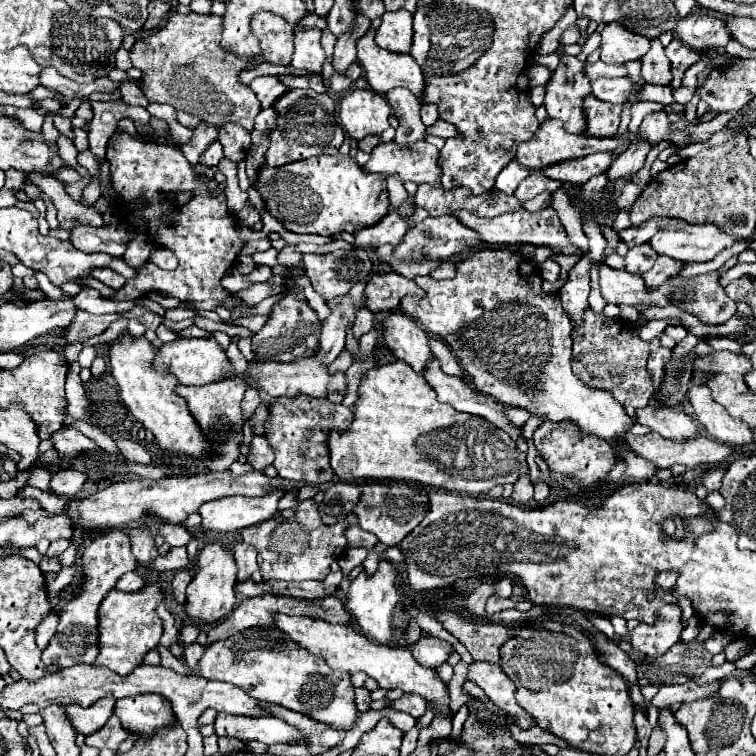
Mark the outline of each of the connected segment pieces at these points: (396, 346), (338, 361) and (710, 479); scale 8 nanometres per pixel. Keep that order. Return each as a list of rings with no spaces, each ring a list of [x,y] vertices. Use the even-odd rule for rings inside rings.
[[[394,313],[384,321],[384,343],[386,347],[402,361],[406,361],[408,365],[414,367],[414,371],[418,375],[424,375],[424,367],[428,367],[428,359],[434,359],[430,345],[428,345],[430,337],[404,313]]]
[[[344,349],[340,355],[328,366],[330,374],[334,374],[338,371],[346,372],[346,370],[352,365],[353,357],[352,354]]]
[[[724,469],[710,471],[710,473],[704,477],[704,487],[706,487],[708,491],[718,491],[722,486],[722,477],[724,477]]]

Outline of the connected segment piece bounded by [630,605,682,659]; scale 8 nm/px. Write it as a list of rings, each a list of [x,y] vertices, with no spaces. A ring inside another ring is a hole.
[[[668,605],[666,609],[660,611],[662,613],[654,625],[636,627],[630,633],[630,645],[654,659],[664,655],[680,639],[680,631],[682,631],[682,623],[680,623],[682,611],[678,605]]]

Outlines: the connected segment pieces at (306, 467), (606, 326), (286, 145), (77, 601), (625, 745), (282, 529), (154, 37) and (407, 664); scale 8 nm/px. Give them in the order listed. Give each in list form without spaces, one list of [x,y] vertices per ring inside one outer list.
[[[310,395],[296,397],[280,397],[272,405],[272,417],[266,421],[264,435],[268,437],[276,459],[274,467],[280,477],[292,481],[308,481],[314,485],[322,485],[334,479],[334,471],[328,463],[328,431],[330,429],[346,429],[352,423],[352,409],[342,403],[332,403],[326,397],[316,399]]]
[[[590,309],[584,313],[584,325],[572,331],[572,371],[588,387],[604,389],[622,403],[630,417],[636,417],[636,409],[646,407],[650,395],[654,393],[646,361],[650,355],[650,343],[642,341],[632,333],[632,325],[624,319],[610,319],[594,315]]]
[[[288,89],[284,97],[276,99],[272,109],[278,111],[278,119],[270,135],[270,147],[266,151],[266,163],[270,167],[280,167],[284,163],[302,161],[322,153],[336,155],[346,139],[344,129],[336,121],[334,101],[328,93],[312,95],[308,89]]]
[[[112,529],[100,537],[96,537],[82,553],[82,567],[84,567],[84,585],[80,587],[78,595],[62,609],[60,613],[60,625],[58,633],[50,641],[50,645],[42,651],[44,663],[48,665],[60,665],[60,667],[72,667],[76,663],[92,663],[96,659],[98,649],[98,621],[96,611],[102,599],[110,589],[114,589],[116,581],[132,571],[136,567],[136,557],[130,551],[130,537],[120,531]]]
[[[580,633],[580,655],[576,655],[576,667],[572,667],[572,675],[568,675],[564,683],[552,683],[552,687],[544,687],[544,691],[528,691],[524,683],[516,683],[516,701],[536,719],[538,727],[566,739],[574,749],[598,755],[626,755],[636,743],[636,727],[632,721],[634,703],[630,701],[626,679],[600,659],[600,653],[586,633]]]
[[[302,501],[296,509],[294,519],[284,519],[280,513],[264,523],[246,527],[242,531],[242,539],[256,547],[260,573],[264,579],[278,579],[278,581],[322,581],[330,573],[330,563],[336,561],[346,549],[344,529],[348,525],[356,525],[356,515],[336,525],[324,525],[320,519],[318,509],[312,501]]]
[[[172,13],[164,27],[134,43],[130,59],[142,71],[142,91],[148,101],[168,103],[210,125],[234,121],[252,131],[260,103],[250,87],[238,83],[238,73],[248,59],[222,51],[220,23],[222,19],[216,15]]]
[[[274,613],[272,617],[274,617],[274,625],[284,635],[288,635],[294,643],[312,651],[314,655],[322,655],[332,669],[348,671],[348,673],[364,671],[368,677],[376,679],[382,689],[402,689],[406,693],[418,693],[428,703],[432,703],[432,701],[436,703],[436,713],[450,713],[450,709],[448,709],[450,697],[446,693],[446,685],[436,677],[436,673],[432,669],[422,667],[414,659],[414,655],[410,653],[408,647],[400,649],[400,647],[378,645],[376,641],[370,641],[368,637],[364,637],[360,631],[356,631],[352,627],[330,625],[330,623],[324,623],[318,619],[310,619],[310,617],[290,617],[284,613]]]

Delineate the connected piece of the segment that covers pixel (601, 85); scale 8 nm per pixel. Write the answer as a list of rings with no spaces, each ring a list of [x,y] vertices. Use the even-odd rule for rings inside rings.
[[[628,77],[618,79],[596,79],[592,81],[594,97],[602,101],[610,101],[614,105],[622,105],[626,97],[632,93],[632,81]]]

